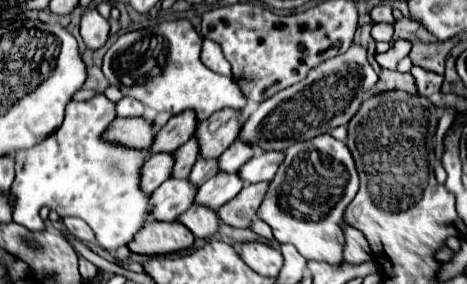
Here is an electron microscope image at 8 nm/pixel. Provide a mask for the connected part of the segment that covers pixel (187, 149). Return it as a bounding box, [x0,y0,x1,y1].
[172,136,200,178]

